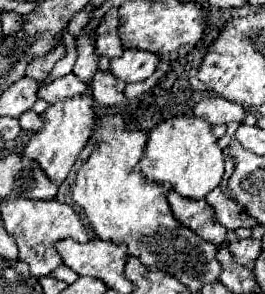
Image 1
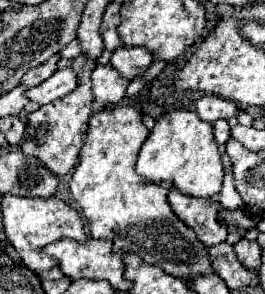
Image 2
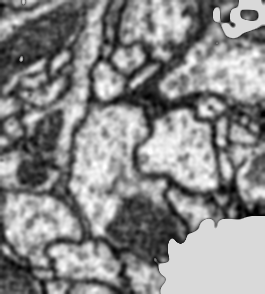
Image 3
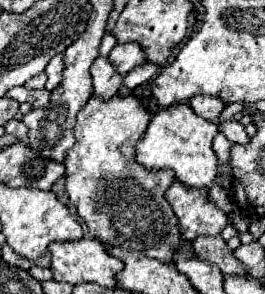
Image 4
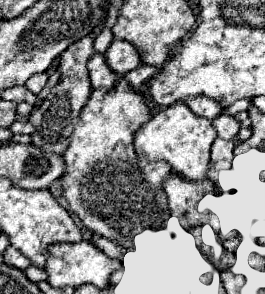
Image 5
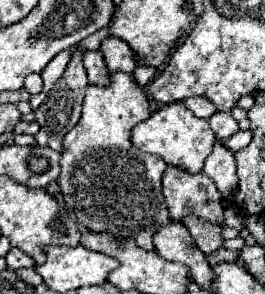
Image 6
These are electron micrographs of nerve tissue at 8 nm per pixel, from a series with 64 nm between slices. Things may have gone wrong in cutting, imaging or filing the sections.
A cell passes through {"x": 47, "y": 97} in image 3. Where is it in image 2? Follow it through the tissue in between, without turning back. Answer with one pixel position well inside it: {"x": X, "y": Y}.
{"x": 64, "y": 82}

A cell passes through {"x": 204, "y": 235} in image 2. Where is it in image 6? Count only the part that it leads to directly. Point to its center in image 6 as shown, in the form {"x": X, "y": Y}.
{"x": 185, "y": 194}

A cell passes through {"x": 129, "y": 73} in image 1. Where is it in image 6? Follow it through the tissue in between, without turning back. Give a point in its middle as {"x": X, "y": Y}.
{"x": 118, "y": 56}

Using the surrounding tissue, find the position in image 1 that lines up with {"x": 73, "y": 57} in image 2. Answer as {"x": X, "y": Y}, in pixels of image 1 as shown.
{"x": 73, "y": 57}

